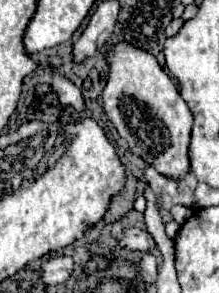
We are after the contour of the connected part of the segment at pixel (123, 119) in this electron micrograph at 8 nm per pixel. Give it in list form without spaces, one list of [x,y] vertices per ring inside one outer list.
[[[117,44],[113,52],[107,54],[107,60],[111,74],[103,90],[103,108],[119,136],[127,140],[133,154],[141,156],[159,174],[183,180],[191,170],[189,138],[193,116],[175,82],[165,74],[153,54],[131,44]]]

